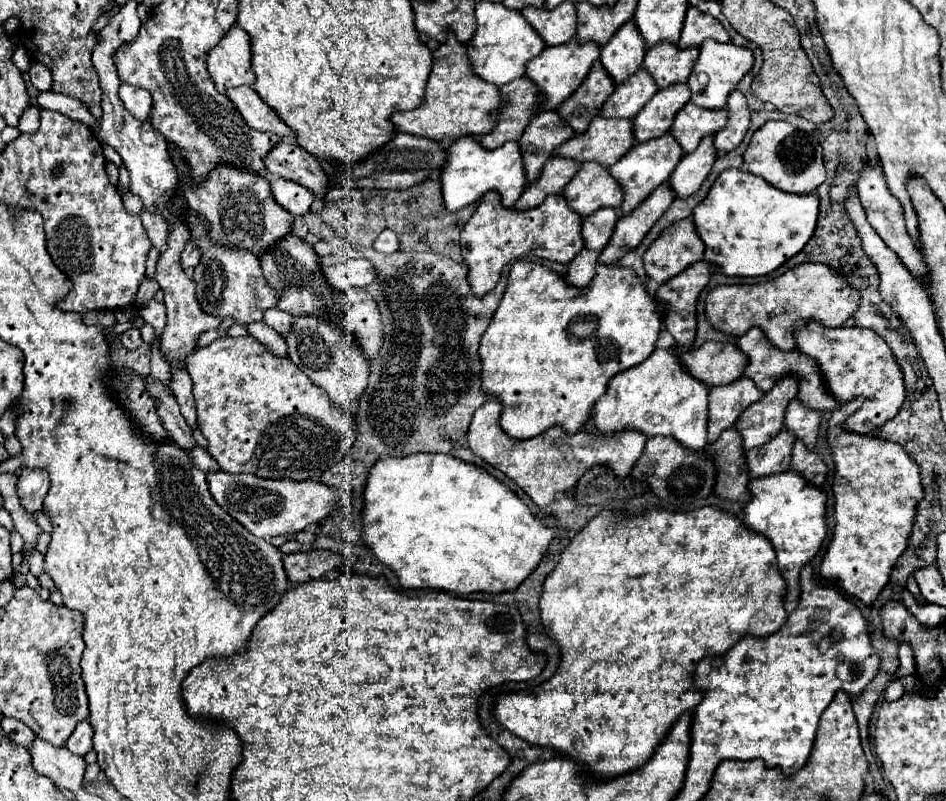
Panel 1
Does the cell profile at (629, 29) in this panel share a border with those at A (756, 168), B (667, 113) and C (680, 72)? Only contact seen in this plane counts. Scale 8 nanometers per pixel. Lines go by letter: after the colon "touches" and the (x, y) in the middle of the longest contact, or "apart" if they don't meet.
A: apart
B: apart
C: touches (644, 56)

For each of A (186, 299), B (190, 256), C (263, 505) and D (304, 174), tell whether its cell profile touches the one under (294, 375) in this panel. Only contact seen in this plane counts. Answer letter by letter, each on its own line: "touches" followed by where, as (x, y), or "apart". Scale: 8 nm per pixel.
A: touches (189, 356)
B: apart
C: touches (265, 477)
D: apart

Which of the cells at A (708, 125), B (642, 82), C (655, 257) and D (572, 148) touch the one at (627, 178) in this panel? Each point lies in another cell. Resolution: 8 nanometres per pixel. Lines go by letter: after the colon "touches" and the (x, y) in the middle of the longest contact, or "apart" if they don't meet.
A: touches (677, 141)
B: apart
C: apart
D: touches (623, 155)

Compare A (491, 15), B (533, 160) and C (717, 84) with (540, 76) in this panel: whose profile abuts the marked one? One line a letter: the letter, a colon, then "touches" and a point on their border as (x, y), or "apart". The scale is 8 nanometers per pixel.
A: touches (533, 58)
B: touches (548, 109)
C: apart

